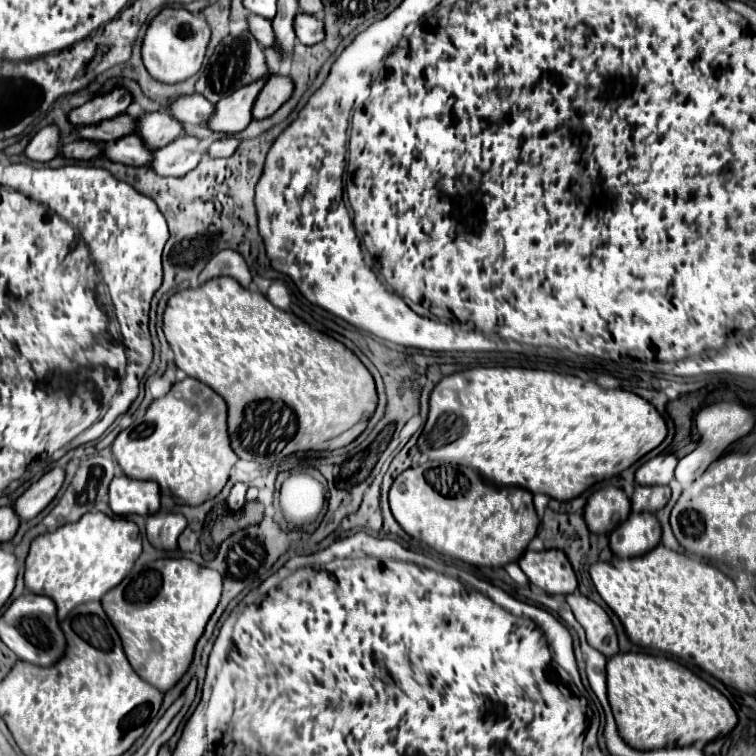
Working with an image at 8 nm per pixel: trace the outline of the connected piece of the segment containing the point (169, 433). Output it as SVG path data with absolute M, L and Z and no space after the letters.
M186 377L180 383L174 383L170 393L152 401L146 409L144 417L134 421L128 429L120 431L120 435L112 443L114 459L118 461L124 475L132 479L156 481L164 493L168 493L178 505L200 505L212 497L216 497L228 481L230 469L238 461L238 455L230 447L228 431L226 431L226 403L214 393L208 385Z

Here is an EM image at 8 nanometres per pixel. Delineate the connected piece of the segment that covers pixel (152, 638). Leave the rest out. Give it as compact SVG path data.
M158 559L144 567L144 577L142 571L138 575L124 577L114 589L110 589L102 597L102 607L122 639L122 647L128 661L132 663L132 669L148 683L160 687L160 691L166 693L172 685L176 685L176 681L186 673L188 665L192 663L196 641L204 633L206 621L214 613L220 601L220 593L222 577L218 571L202 567L190 559Z

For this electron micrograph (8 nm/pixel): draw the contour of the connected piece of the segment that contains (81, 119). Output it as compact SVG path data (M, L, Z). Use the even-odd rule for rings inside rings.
M116 87L106 95L98 95L90 101L86 101L82 107L76 107L70 111L70 123L76 127L86 125L98 125L106 119L114 119L120 113L124 113L132 103L132 95L126 87Z

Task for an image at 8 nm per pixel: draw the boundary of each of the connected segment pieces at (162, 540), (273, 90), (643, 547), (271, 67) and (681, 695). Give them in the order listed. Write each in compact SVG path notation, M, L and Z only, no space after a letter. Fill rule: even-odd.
M158 511L148 517L146 535L156 549L174 551L178 547L178 537L186 529L188 521L182 513L172 511Z
M272 75L268 79L268 85L264 85L264 91L260 91L260 99L256 99L254 107L254 119L266 119L274 115L290 97L292 97L294 85L292 79L286 75Z
M630 513L630 517L624 523L620 523L610 533L608 539L610 539L610 549L616 557L638 557L638 555L652 551L660 543L660 535L662 535L662 527L660 527L656 515L652 515L652 513Z
M266 49L266 59L268 59L268 73L278 73L280 71L280 63L284 61L284 55L280 55L278 51L268 51Z
M618 653L608 659L608 701L620 737L640 751L684 747L696 741L714 741L728 735L738 715L730 701L690 669L664 655Z

